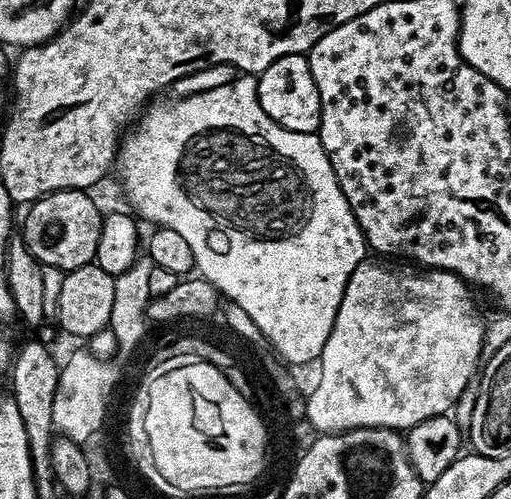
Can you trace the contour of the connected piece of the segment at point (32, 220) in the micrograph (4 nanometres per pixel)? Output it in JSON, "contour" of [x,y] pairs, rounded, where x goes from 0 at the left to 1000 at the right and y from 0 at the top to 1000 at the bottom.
{"contour":[[[115,381],[104,389],[78,395],[72,405],[53,415],[55,431],[47,437],[47,485],[55,501],[80,527],[86,537],[104,541],[137,543],[145,537],[182,531],[192,505],[192,473],[200,473],[200,421],[188,415],[188,405],[178,397],[178,387],[162,381]]]}

